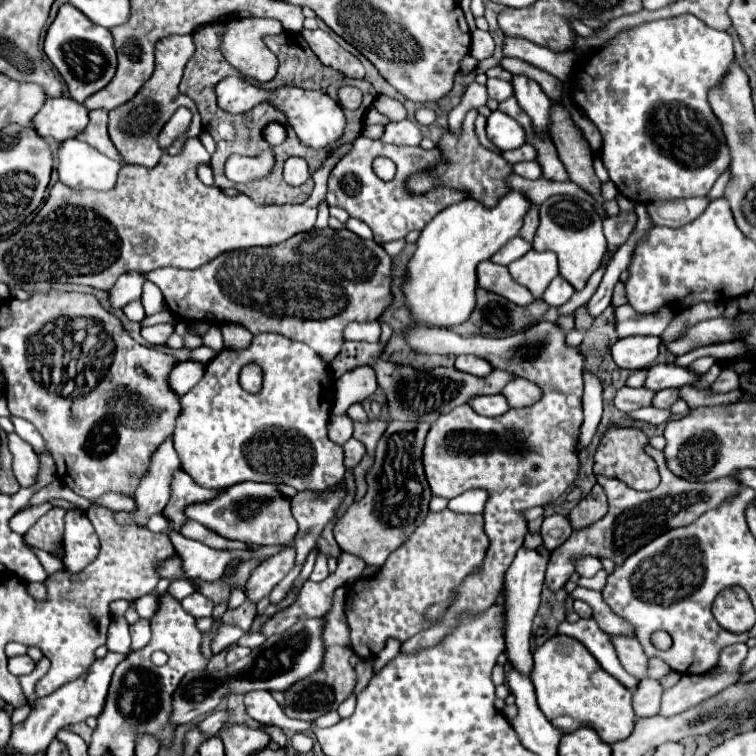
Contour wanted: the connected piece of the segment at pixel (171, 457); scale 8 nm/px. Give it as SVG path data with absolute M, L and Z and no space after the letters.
M165 440L159 450L151 458L151 470L147 478L141 480L137 492L135 492L135 502L137 502L137 518L133 518L129 512L121 512L117 516L117 522L133 522L137 526L143 526L151 514L159 514L163 506L169 500L169 486L173 472L179 470L179 458L173 450L173 440Z

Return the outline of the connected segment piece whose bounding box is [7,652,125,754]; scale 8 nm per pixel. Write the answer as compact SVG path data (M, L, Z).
M107 652L105 658L95 660L89 666L89 670L83 676L79 676L77 680L71 680L69 684L61 686L53 694L35 700L31 704L31 712L29 712L27 720L13 726L13 734L11 734L11 740L7 744L7 752L9 754L13 754L13 752L31 754L31 752L37 752L37 750L45 750L61 728L65 728L69 724L77 724L81 720L87 720L89 716L99 716L101 710L103 710L103 704L105 704L105 696L107 696L107 688L109 688L109 682L111 682L111 674L113 674L115 666L121 660L125 660L125 654Z

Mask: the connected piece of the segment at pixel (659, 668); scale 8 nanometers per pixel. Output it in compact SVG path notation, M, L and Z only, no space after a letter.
M649 658L649 678L661 678L667 676L671 668L661 658Z

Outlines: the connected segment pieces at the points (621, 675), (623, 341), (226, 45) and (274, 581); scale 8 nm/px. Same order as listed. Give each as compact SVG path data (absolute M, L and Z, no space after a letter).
M592 617L589 620L581 618L575 624L571 624L571 622L565 620L559 626L557 632L559 634L567 634L567 636L583 642L606 672L617 678L619 682L623 682L625 687L629 688L632 692L635 690L639 681L624 671L617 658L613 644L611 644L609 635L599 628Z
M627 336L619 338L617 344L613 344L613 360L619 368L639 370L645 366L651 366L659 354L661 340L657 336Z
M245 18L245 20L231 20L221 34L221 54L225 60L235 66L243 76L253 78L257 82L269 82L277 72L277 56L267 48L263 42L269 34L281 34L283 28L277 20L261 20L261 18Z
M277 554L267 560L263 560L249 576L245 584L245 596L251 602L259 602L261 598L267 598L271 590L289 574L289 570L295 566L295 554Z

